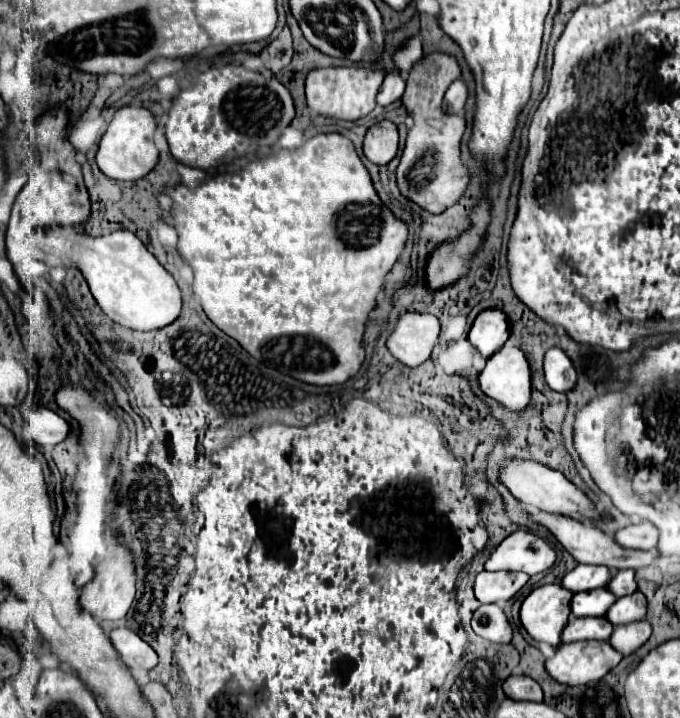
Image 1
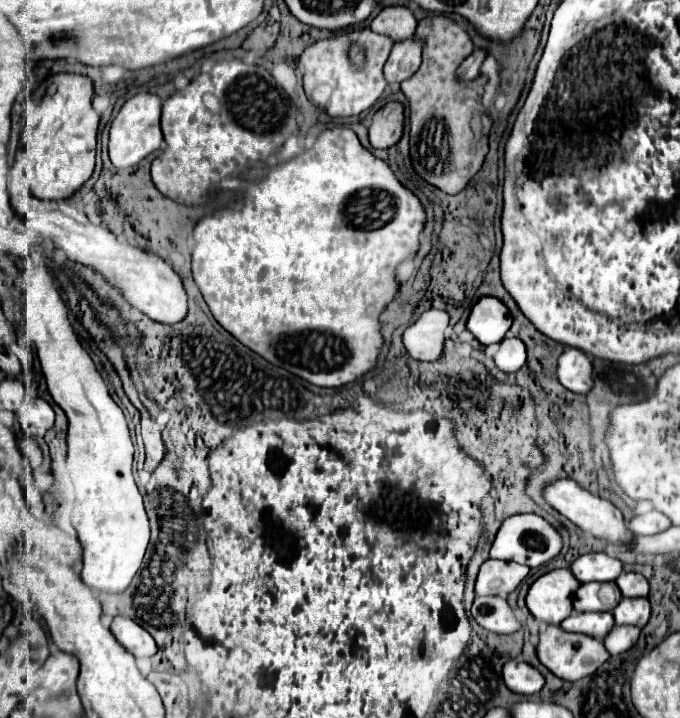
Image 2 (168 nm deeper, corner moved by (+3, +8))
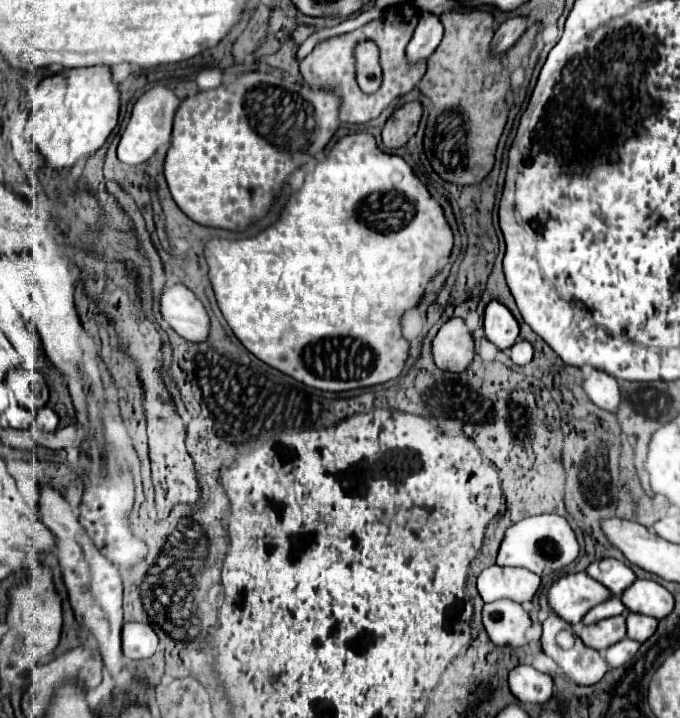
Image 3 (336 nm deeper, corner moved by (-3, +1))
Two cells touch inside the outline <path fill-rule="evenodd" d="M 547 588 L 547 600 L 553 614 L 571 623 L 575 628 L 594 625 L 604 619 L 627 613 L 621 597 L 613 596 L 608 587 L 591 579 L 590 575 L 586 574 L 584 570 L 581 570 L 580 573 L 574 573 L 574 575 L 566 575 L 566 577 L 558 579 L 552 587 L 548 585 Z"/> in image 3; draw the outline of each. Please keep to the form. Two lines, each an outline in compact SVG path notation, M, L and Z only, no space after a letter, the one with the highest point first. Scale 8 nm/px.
M584 570L566 575L547 588L547 600L553 614L575 628L580 626L587 611L613 596L608 587L591 579Z
M610 596L607 601L604 601L603 603L596 605L596 607L591 608L590 611L587 611L580 626L594 625L604 619L609 619L610 617L623 615L625 613L627 613L627 610L625 604L622 604L621 597Z

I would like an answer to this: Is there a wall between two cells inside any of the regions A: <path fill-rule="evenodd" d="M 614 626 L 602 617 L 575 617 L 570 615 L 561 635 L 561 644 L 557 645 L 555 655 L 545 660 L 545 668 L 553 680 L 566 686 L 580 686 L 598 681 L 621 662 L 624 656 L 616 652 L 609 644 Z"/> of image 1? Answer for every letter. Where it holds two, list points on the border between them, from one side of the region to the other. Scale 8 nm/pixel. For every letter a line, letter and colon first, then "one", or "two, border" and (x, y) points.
A: two, border (562, 641), (591, 639), (608, 641)

